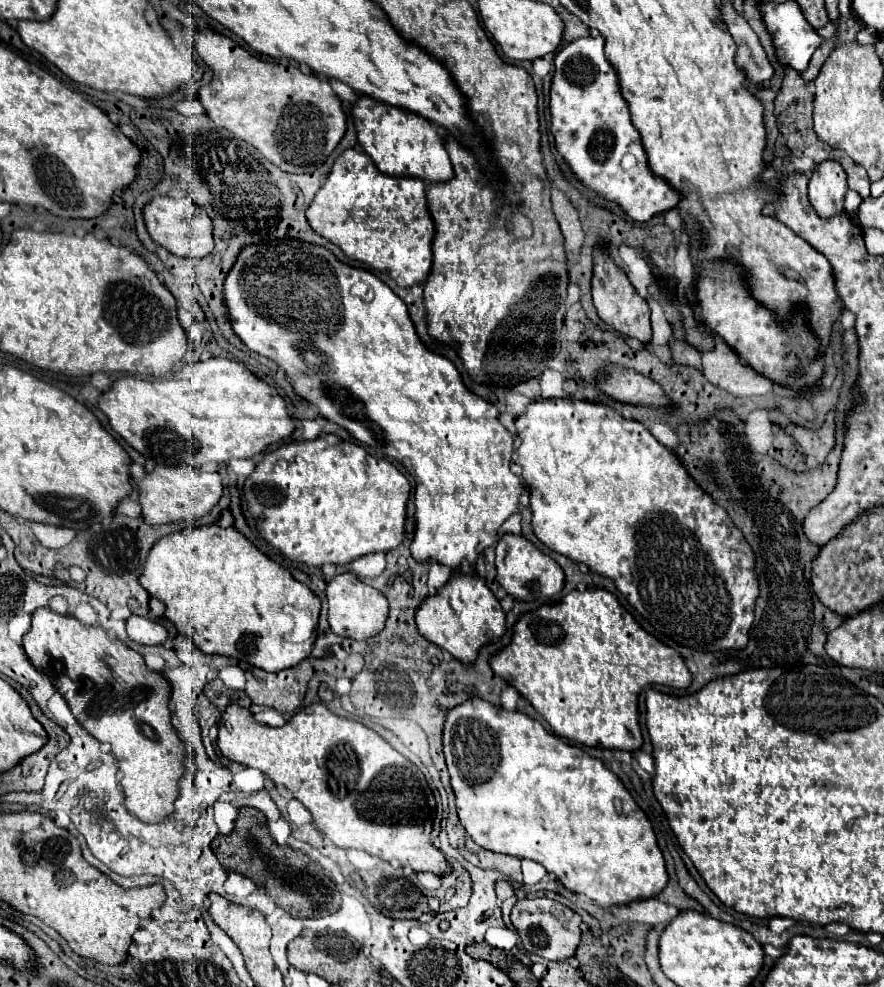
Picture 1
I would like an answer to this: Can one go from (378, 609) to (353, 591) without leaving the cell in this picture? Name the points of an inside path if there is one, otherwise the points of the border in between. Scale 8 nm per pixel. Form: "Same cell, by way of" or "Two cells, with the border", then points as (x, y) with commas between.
Same cell, by way of (368, 599)

